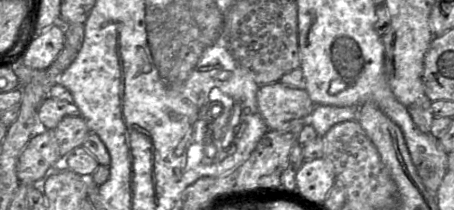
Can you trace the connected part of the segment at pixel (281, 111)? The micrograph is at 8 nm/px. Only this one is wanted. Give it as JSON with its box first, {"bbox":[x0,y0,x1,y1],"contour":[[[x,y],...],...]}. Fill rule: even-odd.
{"bbox":[257,82,315,130],"contour":[[[281,82],[261,85],[257,107],[268,129],[280,130],[293,120],[308,120],[315,104],[303,87],[290,87]]]}

